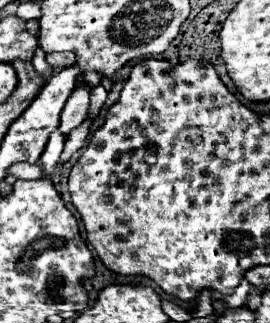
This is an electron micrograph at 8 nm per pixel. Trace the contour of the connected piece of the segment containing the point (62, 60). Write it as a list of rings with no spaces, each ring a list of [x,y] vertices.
[[[62,52],[62,54],[46,54],[46,62],[52,68],[66,68],[72,66],[76,62],[76,56],[72,56],[72,52]]]

